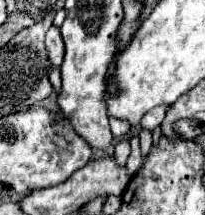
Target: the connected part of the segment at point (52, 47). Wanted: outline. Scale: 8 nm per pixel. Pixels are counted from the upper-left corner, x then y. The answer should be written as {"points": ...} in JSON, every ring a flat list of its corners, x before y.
{"points":[[51,25,51,29,47,31,47,39,45,39,45,47,49,53,49,61,53,67,61,67,63,63,63,53,65,53,65,45,63,45,63,37,59,33,59,27]]}

